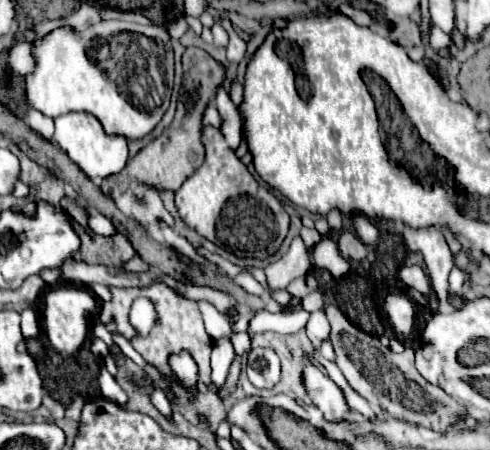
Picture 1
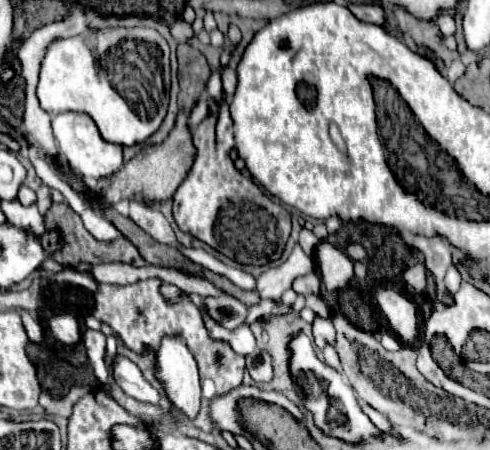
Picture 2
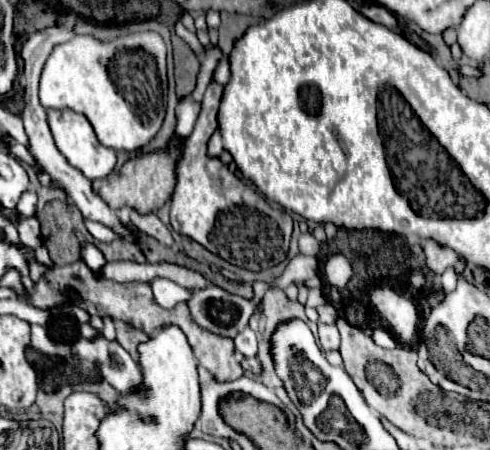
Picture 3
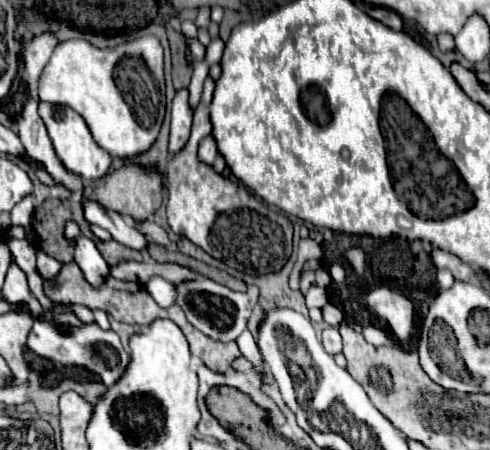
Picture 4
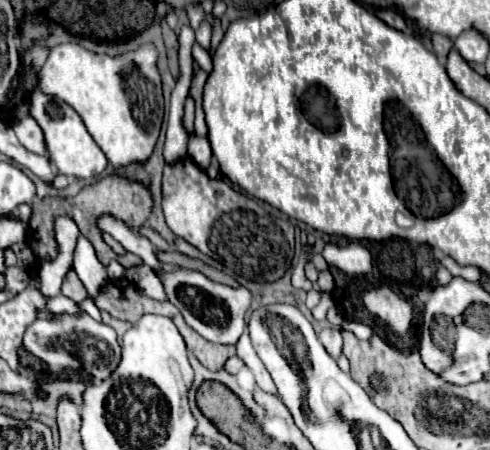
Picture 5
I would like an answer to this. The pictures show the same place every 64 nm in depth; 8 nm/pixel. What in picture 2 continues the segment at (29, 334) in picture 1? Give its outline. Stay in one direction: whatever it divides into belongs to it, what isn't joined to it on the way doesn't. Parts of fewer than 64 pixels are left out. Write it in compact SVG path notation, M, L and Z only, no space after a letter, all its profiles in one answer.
M22 312L22 324L24 324L24 330L28 334L28 338L32 342L42 342L44 340L44 330L40 323L33 317L30 312Z

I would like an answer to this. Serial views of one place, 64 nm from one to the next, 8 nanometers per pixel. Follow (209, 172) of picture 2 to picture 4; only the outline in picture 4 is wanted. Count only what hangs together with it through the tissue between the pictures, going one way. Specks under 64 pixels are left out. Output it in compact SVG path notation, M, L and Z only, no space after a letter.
M206 78L202 100L194 112L192 134L186 146L168 162L166 186L168 186L168 224L172 232L186 236L210 256L224 264L260 276L266 272L278 272L292 254L292 222L286 214L270 210L270 206L246 190L242 184L218 174L214 166L204 164L198 158L198 144L204 136L212 134L210 102L216 82Z

